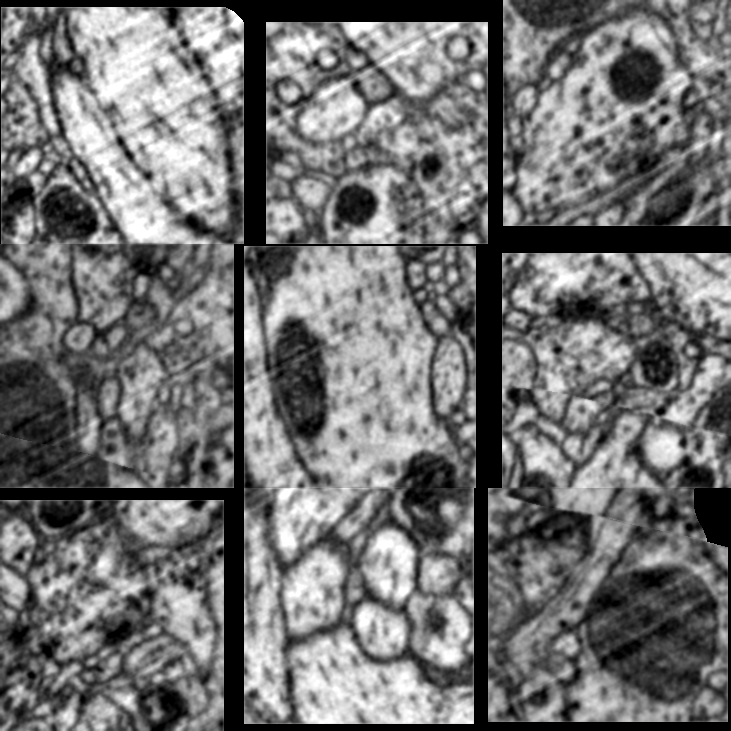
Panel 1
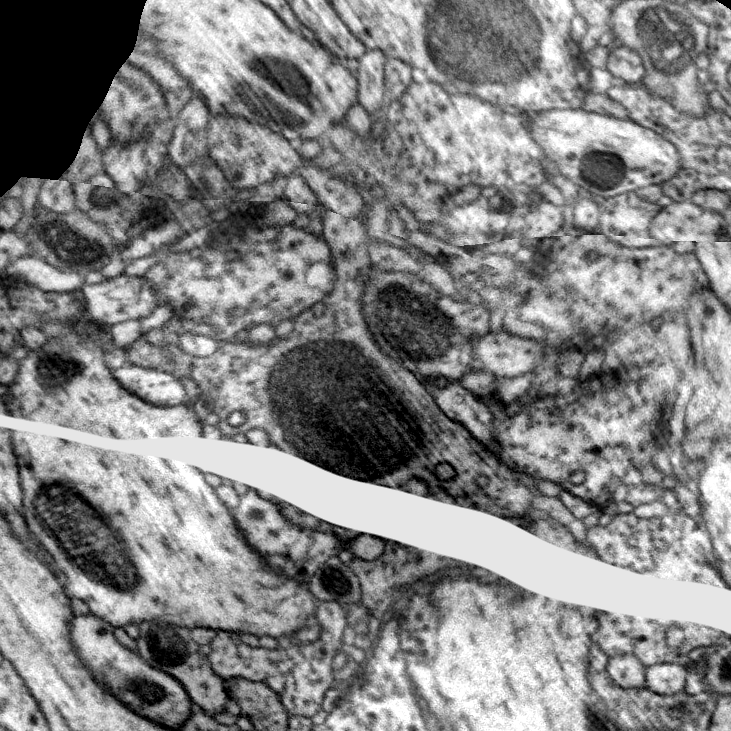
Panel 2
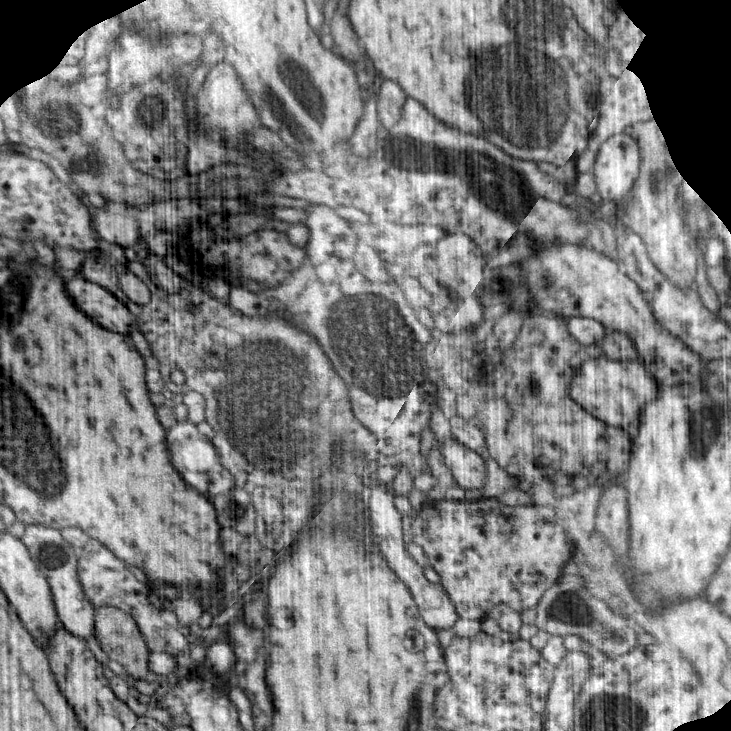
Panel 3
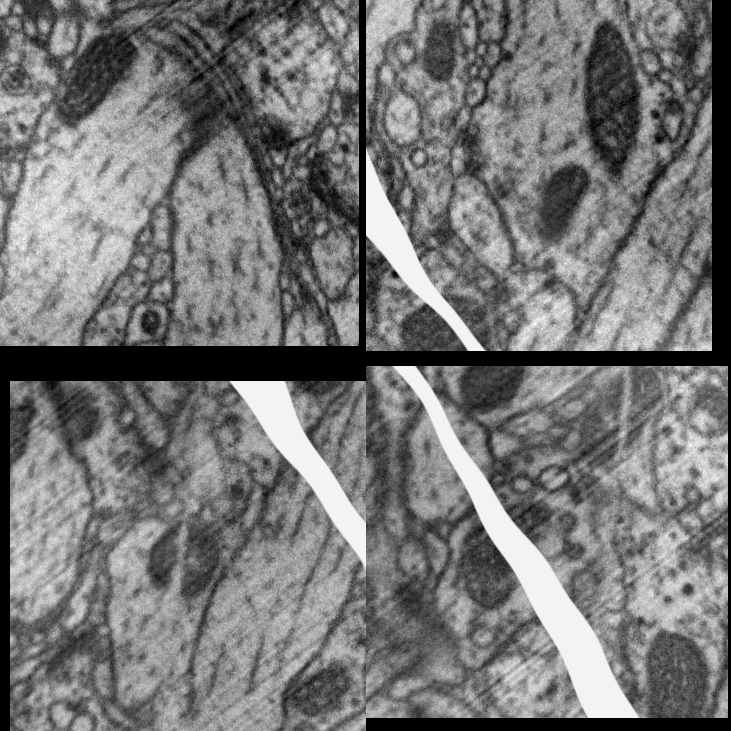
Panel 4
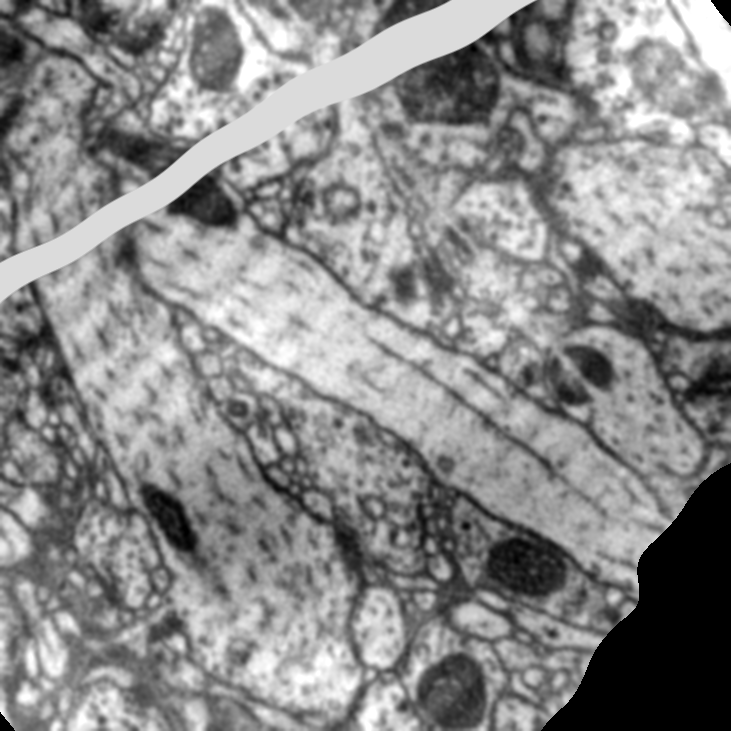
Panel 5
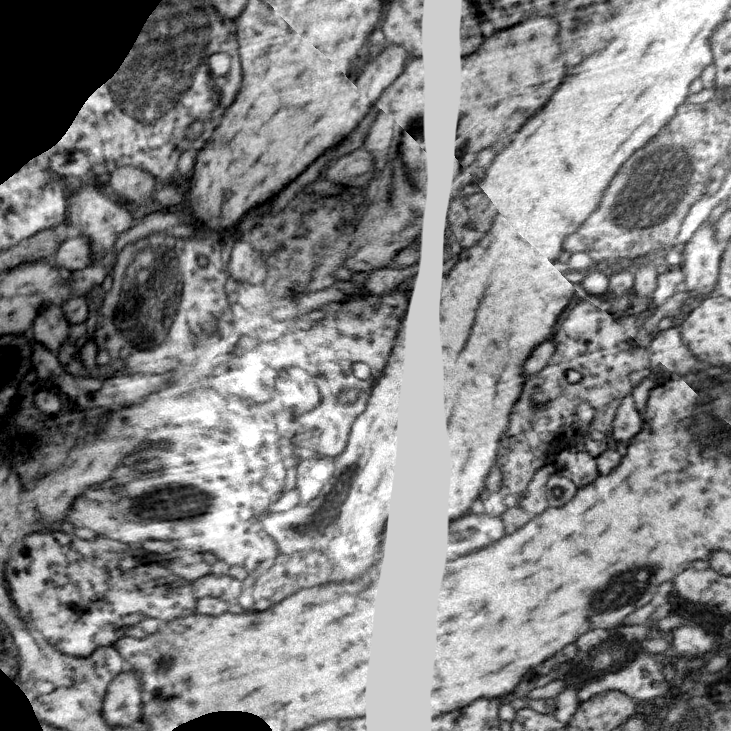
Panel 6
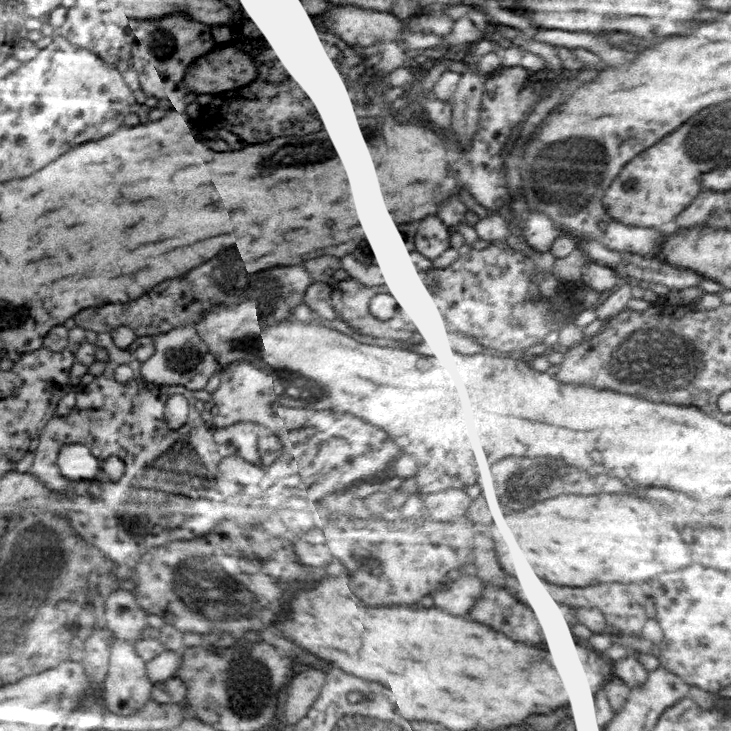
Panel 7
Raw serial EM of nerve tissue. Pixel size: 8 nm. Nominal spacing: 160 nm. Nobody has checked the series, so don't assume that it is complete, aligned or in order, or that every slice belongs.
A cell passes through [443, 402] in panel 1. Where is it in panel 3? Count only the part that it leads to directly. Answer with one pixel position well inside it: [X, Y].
[109, 312]

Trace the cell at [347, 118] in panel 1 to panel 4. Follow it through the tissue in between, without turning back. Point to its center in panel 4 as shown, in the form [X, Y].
[439, 474]

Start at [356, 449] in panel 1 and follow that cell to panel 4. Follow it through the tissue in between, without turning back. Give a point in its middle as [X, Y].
[571, 131]

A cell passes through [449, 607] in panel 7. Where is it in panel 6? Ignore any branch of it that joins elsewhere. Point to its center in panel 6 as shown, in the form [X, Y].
[353, 168]

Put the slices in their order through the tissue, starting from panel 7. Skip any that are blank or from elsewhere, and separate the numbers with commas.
7, 6, 5, 4, 3, 2, 1

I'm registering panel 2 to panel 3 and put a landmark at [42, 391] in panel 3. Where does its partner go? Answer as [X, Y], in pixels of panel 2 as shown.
[110, 501]

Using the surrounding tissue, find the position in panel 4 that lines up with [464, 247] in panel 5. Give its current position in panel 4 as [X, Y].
[566, 696]

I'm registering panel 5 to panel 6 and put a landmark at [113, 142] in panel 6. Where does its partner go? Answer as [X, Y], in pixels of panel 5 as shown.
[594, 33]

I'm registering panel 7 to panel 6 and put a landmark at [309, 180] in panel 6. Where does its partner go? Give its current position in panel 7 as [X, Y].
[436, 600]

